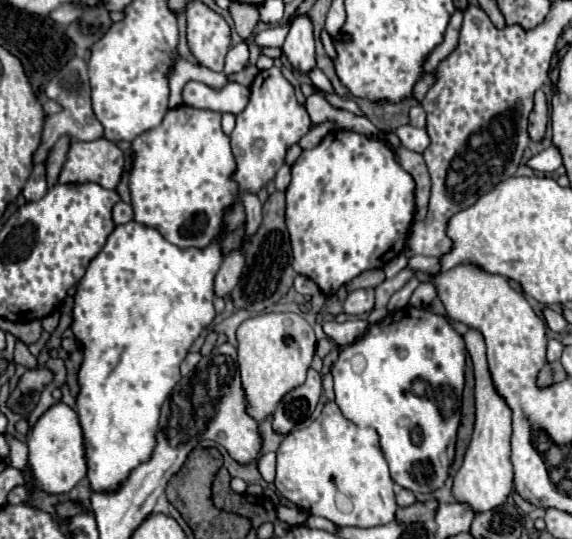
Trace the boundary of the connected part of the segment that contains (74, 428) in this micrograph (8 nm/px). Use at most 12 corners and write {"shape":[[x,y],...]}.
{"shape":[[50,406],[28,436],[30,478],[70,492],[86,478],[80,418]]}

